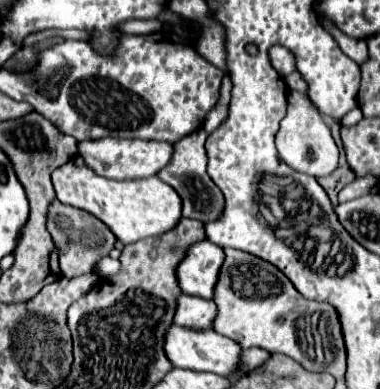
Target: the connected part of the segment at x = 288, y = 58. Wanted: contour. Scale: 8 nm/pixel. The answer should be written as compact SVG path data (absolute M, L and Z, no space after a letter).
M279 45L271 47L269 49L269 59L271 59L271 65L275 67L275 71L281 73L281 77L285 77L285 75L289 75L289 73L295 71L293 55L285 47L279 47Z

